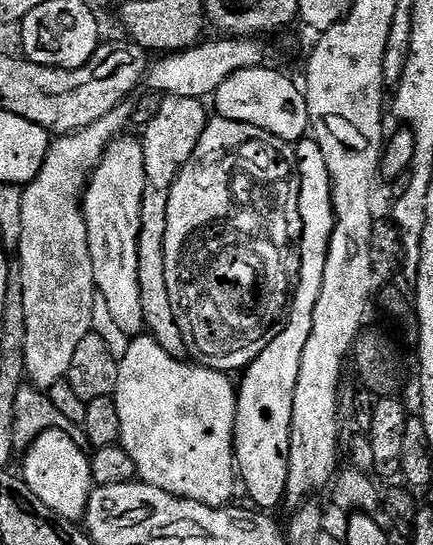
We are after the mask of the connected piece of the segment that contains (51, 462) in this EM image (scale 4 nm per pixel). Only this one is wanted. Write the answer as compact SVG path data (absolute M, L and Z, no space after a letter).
M50 429L35 439L31 448L22 458L23 470L21 476L23 481L45 503L45 507L53 510L58 517L68 523L84 516L87 512L87 504L91 498L93 482L91 479L91 458L70 437L67 429Z

